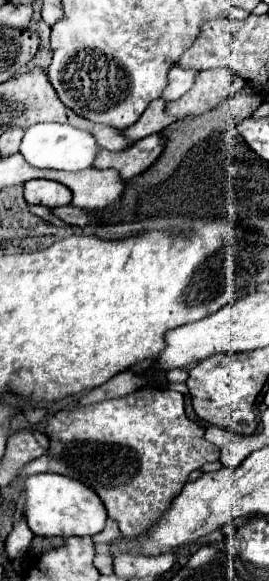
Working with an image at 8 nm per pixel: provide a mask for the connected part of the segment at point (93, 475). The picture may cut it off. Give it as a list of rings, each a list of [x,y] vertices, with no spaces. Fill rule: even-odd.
[[[145,386],[123,398],[57,412],[47,422],[47,436],[51,440],[49,452],[29,462],[19,476],[55,472],[77,478],[99,494],[109,512],[109,518],[119,522],[123,536],[139,536],[161,518],[193,470],[199,470],[203,464],[219,458],[219,448],[207,444],[207,440],[203,440],[203,432],[205,430],[197,422],[187,418],[183,408],[183,394]]]

